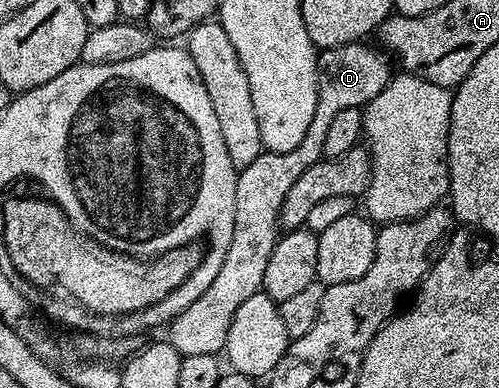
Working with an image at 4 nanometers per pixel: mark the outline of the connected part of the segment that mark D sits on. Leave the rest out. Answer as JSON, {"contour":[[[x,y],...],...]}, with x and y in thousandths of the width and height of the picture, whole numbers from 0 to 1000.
{"contour":[[[705,106],[637,134],[631,307],[623,307],[623,327],[615,327],[607,369],[599,369],[591,389],[573,394],[525,389],[511,420],[477,443],[471,585],[463,595],[463,637],[455,637],[455,657],[447,665],[439,704],[423,722],[423,740],[401,747],[397,765],[373,796],[365,794],[335,838],[339,889],[351,894],[351,905],[365,920],[441,912],[449,902],[455,853],[463,853],[463,822],[471,822],[471,802],[479,802],[481,786],[503,771],[503,760],[525,753],[527,698],[535,698],[535,668],[543,668],[543,647],[559,608],[567,513],[575,508],[575,492],[583,492],[591,461],[599,461],[599,451],[607,451],[615,430],[645,412],[647,356],[655,348],[663,307],[671,307],[679,286],[723,281],[737,271],[752,255],[752,245],[760,245],[760,235],[768,235],[768,224],[776,224],[784,206],[782,149],[762,124],[745,126],[731,113],[739,111]]]}

